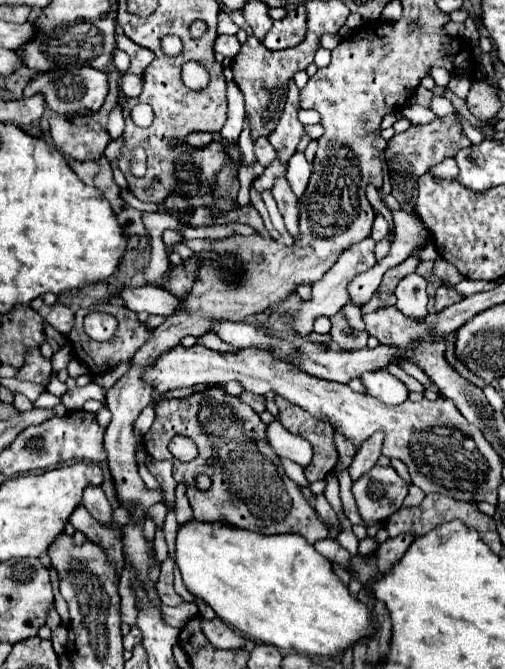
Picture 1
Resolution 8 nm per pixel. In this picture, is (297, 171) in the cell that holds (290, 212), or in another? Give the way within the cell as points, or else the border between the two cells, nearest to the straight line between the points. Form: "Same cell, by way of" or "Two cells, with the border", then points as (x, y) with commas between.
Two cells, with the border (285, 176), (295, 197), (299, 201)

